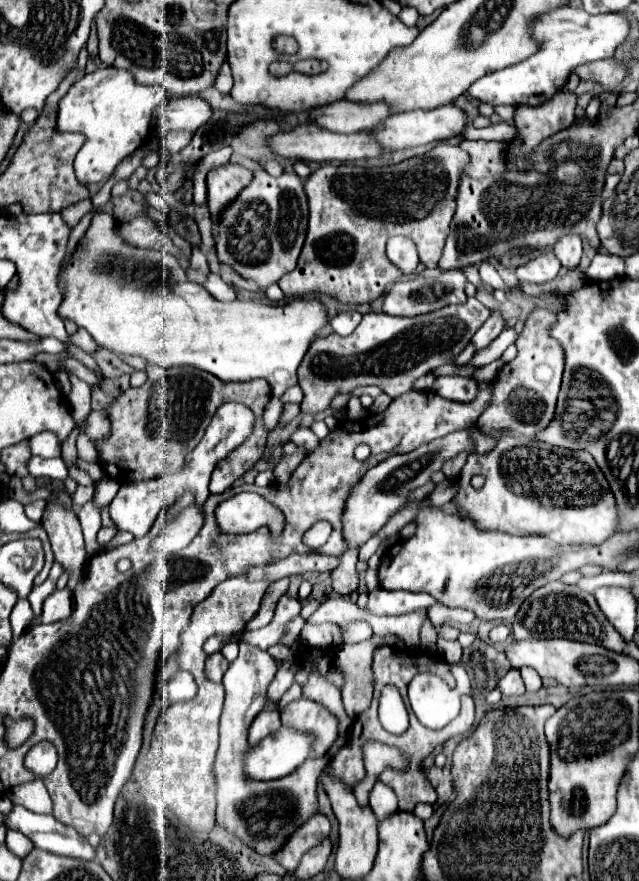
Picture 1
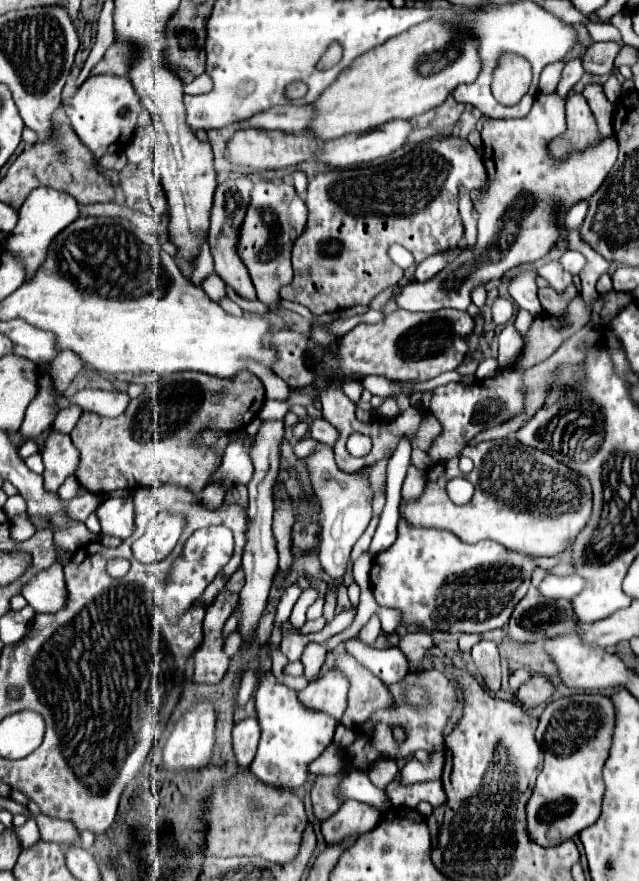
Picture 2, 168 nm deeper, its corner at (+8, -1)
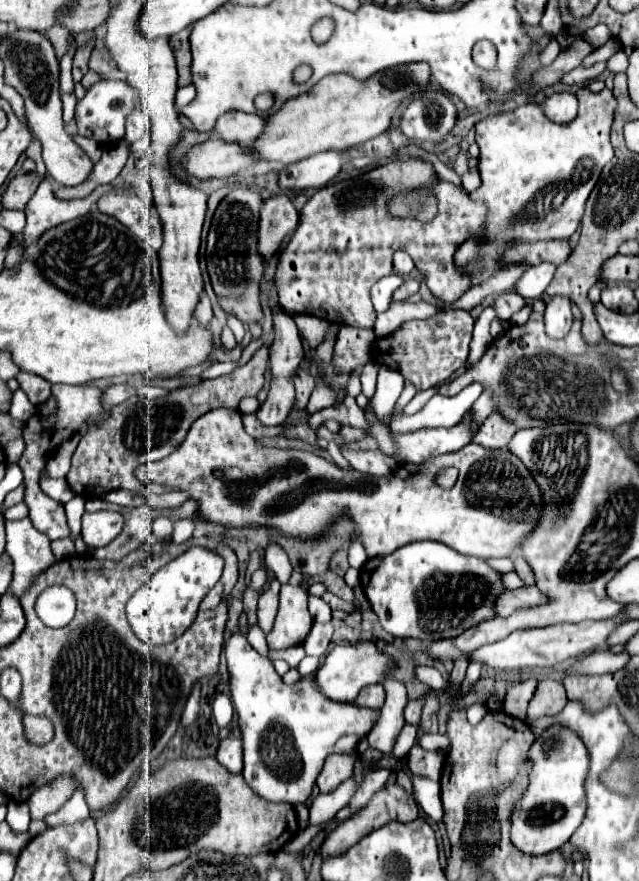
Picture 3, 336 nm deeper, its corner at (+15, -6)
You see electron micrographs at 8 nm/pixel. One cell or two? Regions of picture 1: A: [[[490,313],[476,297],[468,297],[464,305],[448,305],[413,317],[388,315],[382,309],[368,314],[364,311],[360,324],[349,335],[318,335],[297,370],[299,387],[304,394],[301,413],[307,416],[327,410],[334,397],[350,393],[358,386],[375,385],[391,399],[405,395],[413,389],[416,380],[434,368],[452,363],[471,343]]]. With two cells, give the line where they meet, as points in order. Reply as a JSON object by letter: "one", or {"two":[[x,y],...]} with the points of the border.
{"A":"one"}

